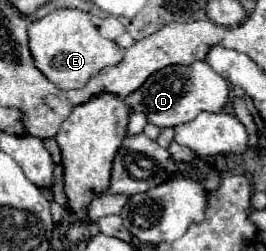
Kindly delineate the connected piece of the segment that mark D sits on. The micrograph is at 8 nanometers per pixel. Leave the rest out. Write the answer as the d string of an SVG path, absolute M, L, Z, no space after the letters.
M198 60L190 66L168 66L152 74L138 90L124 98L128 112L142 112L154 126L180 126L194 120L200 112L220 112L230 102L228 82L216 74L206 62Z

